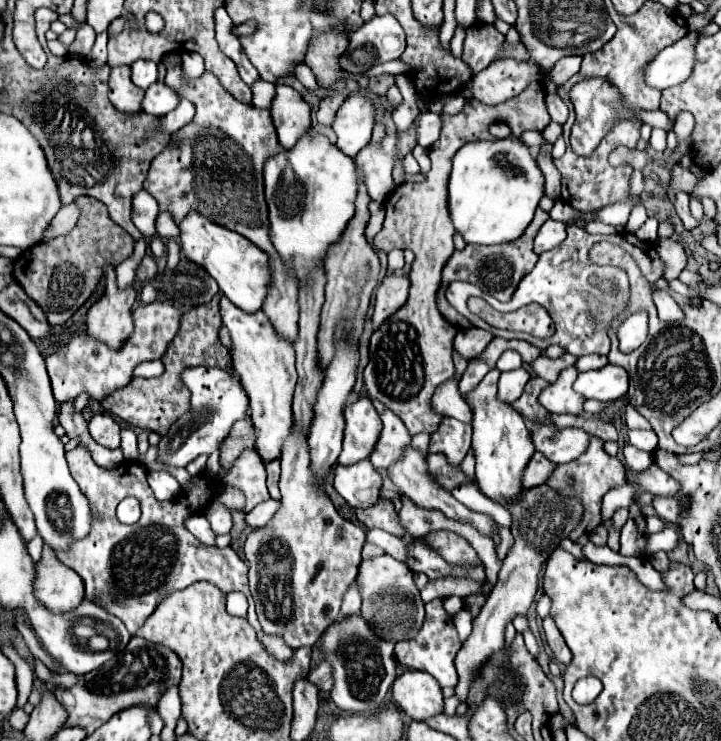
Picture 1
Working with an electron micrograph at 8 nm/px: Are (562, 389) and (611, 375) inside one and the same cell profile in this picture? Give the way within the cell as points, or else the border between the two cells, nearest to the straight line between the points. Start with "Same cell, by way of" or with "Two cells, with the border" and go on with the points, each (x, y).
Two cells, with the border (579, 373), (578, 378), (574, 381), (573, 388), (574, 391), (576, 391), (576, 393), (579, 393), (583, 398), (585, 398), (585, 400)

